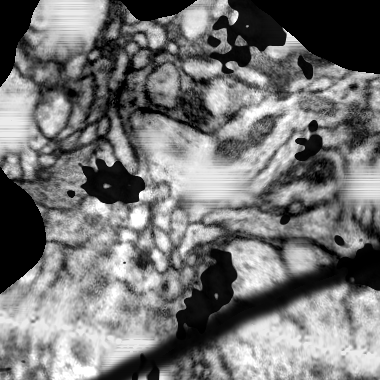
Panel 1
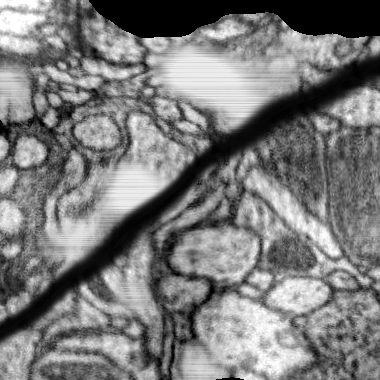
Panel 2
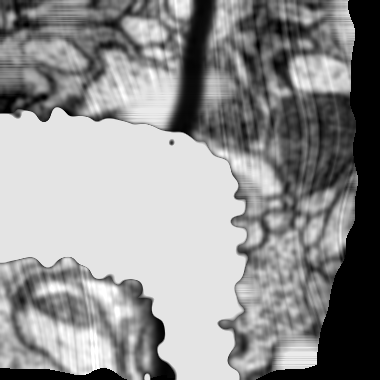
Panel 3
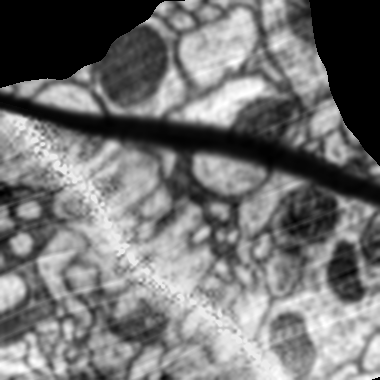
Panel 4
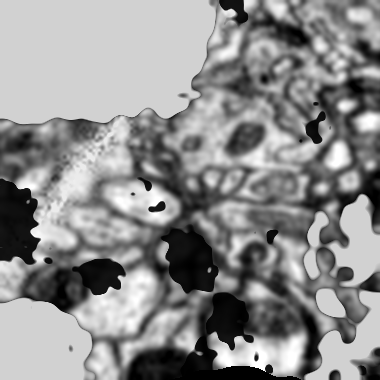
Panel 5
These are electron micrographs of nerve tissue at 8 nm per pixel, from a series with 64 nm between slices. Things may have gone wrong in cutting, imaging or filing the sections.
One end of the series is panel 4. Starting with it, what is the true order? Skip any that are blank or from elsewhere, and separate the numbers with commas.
4, 5, 3, 2, 1

